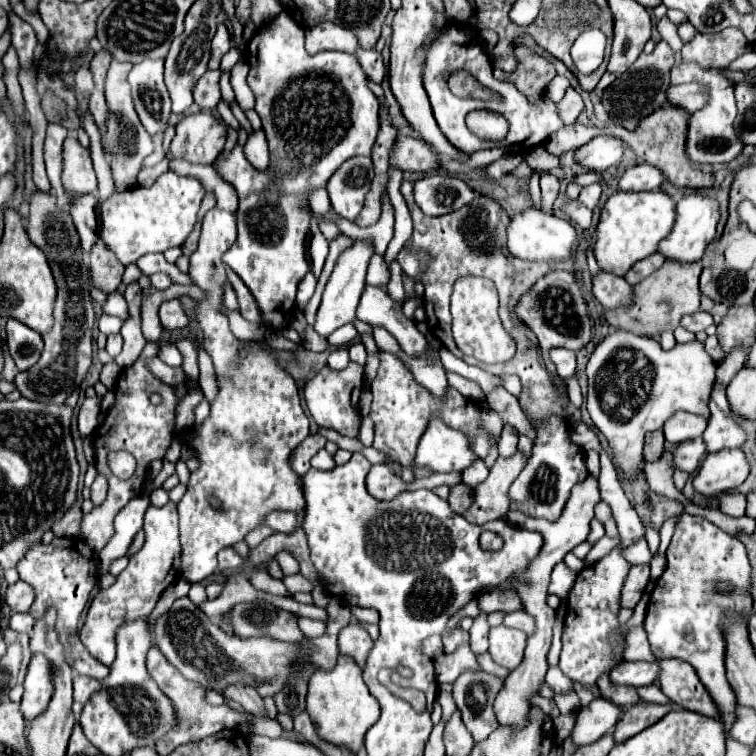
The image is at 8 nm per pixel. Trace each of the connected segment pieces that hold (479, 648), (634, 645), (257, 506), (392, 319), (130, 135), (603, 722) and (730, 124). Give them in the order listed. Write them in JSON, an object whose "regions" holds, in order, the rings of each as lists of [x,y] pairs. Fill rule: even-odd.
{"regions":[[[[484,616],[474,618],[474,624],[470,628],[470,648],[476,656],[484,654],[488,650],[488,622]]],[[[642,626],[634,628],[630,632],[630,636],[626,638],[626,646],[624,646],[624,660],[656,660],[650,652],[648,640],[646,640],[646,632]]],[[[212,208],[206,212],[202,220],[202,232],[198,250],[190,256],[190,278],[196,286],[200,286],[208,298],[198,304],[196,316],[204,330],[204,346],[206,352],[212,356],[216,374],[218,374],[218,386],[220,392],[216,396],[216,402],[210,406],[210,416],[206,422],[196,428],[192,434],[186,436],[186,444],[194,446],[196,456],[200,458],[200,468],[192,472],[188,490],[178,502],[178,514],[180,514],[180,538],[182,538],[182,576],[190,582],[202,582],[210,574],[216,572],[216,554],[232,544],[238,544],[246,538],[248,532],[260,528],[270,512],[292,512],[296,516],[304,516],[306,504],[302,491],[302,478],[290,468],[288,456],[296,444],[300,444],[308,434],[308,418],[302,410],[298,388],[290,374],[286,374],[278,364],[276,358],[270,356],[266,350],[262,350],[254,342],[242,342],[238,340],[230,328],[226,316],[220,312],[222,304],[222,282],[226,280],[226,270],[220,260],[220,256],[236,242],[236,214],[222,212],[220,208]],[[232,360],[240,362],[240,368],[236,370],[232,366]],[[214,494],[222,500],[224,514],[218,514],[208,504],[208,496]]],[[[366,286],[356,310],[356,318],[386,328],[408,356],[418,358],[430,354],[430,346],[424,334],[416,330],[414,322],[406,320],[406,316],[402,314],[402,306],[392,302],[384,288]]],[[[112,60],[112,66],[110,66],[108,76],[106,76],[106,100],[108,100],[108,108],[110,108],[112,116],[110,116],[110,122],[108,122],[108,132],[104,134],[104,144],[114,154],[114,158],[110,160],[110,166],[112,166],[116,188],[120,192],[136,186],[136,174],[142,168],[142,160],[148,154],[152,154],[152,150],[154,150],[152,136],[146,132],[146,128],[142,128],[142,124],[138,120],[138,114],[134,110],[134,104],[132,104],[130,86],[126,82],[126,76],[128,76],[130,68],[132,68],[130,62]]],[[[596,698],[578,712],[576,726],[570,738],[574,740],[576,746],[592,744],[598,738],[602,738],[606,732],[614,730],[614,724],[618,724],[616,722],[618,716],[622,716],[622,706],[606,698]]],[[[682,60],[680,64],[672,66],[672,84],[702,82],[710,88],[708,104],[690,116],[686,152],[694,164],[726,164],[742,154],[744,144],[738,138],[734,128],[734,120],[738,114],[736,100],[734,100],[734,80],[724,76],[724,72],[728,70],[730,68],[710,68],[710,66],[702,66],[698,62],[688,62],[688,60]]]]}

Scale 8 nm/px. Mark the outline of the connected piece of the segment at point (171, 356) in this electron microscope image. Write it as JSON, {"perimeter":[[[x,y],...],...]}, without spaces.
{"perimeter":[[[164,346],[162,350],[160,350],[162,354],[160,354],[160,358],[166,362],[166,364],[170,364],[170,366],[182,366],[182,354],[178,352],[178,348],[176,346]]]}

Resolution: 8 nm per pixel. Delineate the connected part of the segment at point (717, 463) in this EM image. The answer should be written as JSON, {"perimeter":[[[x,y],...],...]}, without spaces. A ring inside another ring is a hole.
{"perimeter":[[[720,450],[706,456],[694,476],[694,488],[704,496],[714,496],[716,492],[738,488],[748,474],[750,464],[742,450]]]}

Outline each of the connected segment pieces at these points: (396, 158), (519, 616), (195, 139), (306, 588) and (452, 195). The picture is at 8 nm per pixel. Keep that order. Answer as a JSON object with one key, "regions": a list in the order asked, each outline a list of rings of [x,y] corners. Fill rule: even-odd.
{"regions":[[[[398,136],[390,150],[390,166],[398,170],[414,170],[414,172],[434,172],[436,156],[430,146],[420,138]]],[[[516,610],[504,616],[504,626],[508,628],[518,628],[526,634],[534,632],[534,618],[530,618],[530,614],[526,614],[524,610]]],[[[212,112],[184,116],[176,126],[168,158],[186,158],[192,164],[212,164],[228,138],[228,128]]],[[[300,574],[296,576],[284,576],[284,586],[288,590],[288,594],[296,594],[296,592],[310,592],[314,586]]],[[[430,174],[414,182],[414,198],[426,216],[442,216],[474,200],[472,188],[446,174]]]]}

